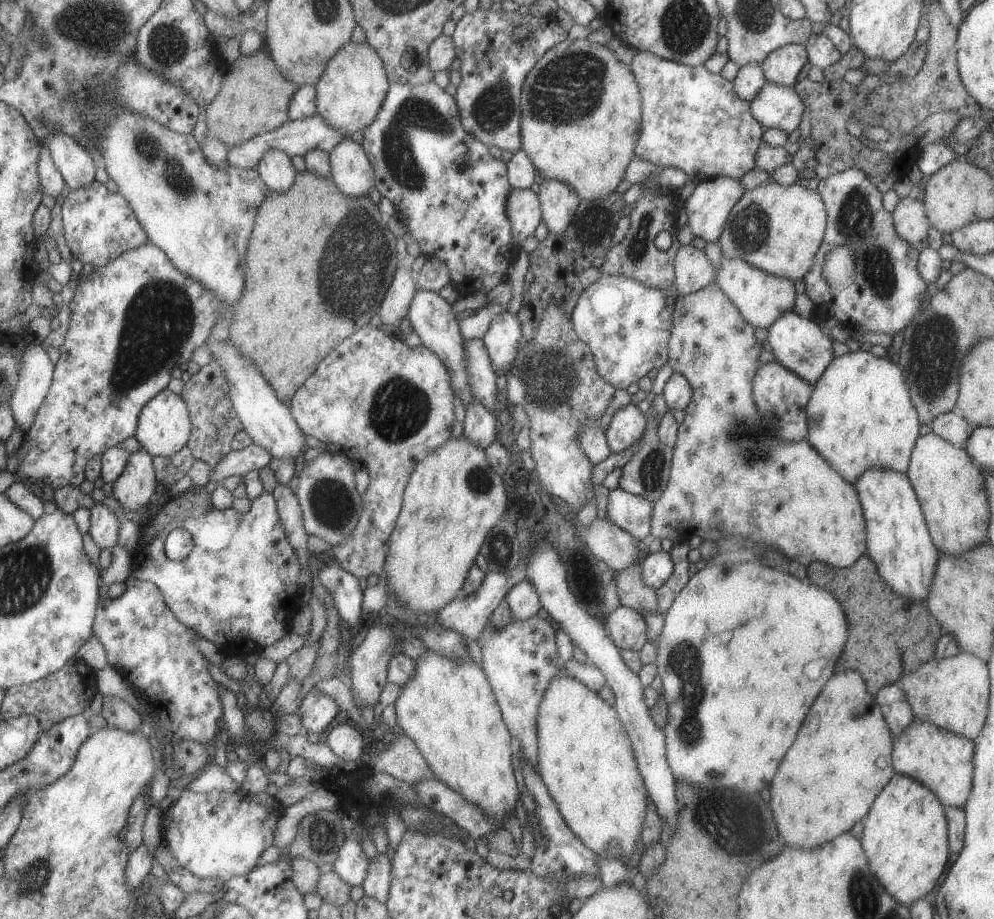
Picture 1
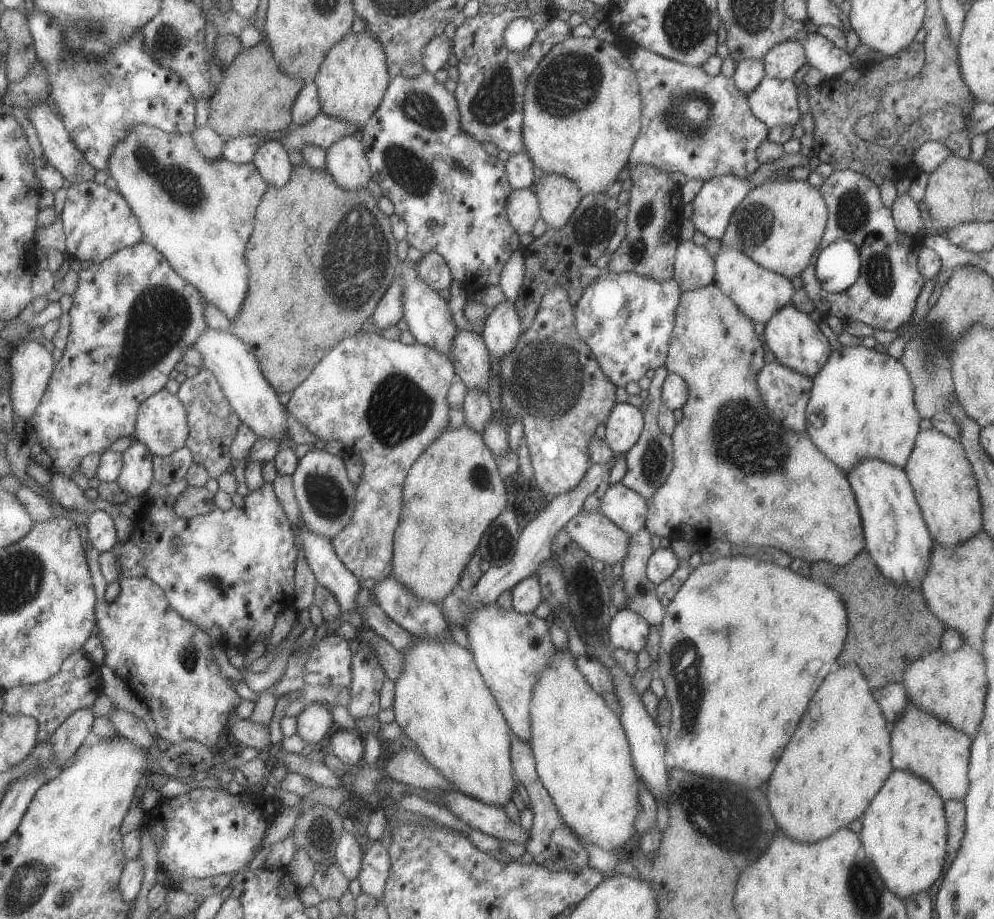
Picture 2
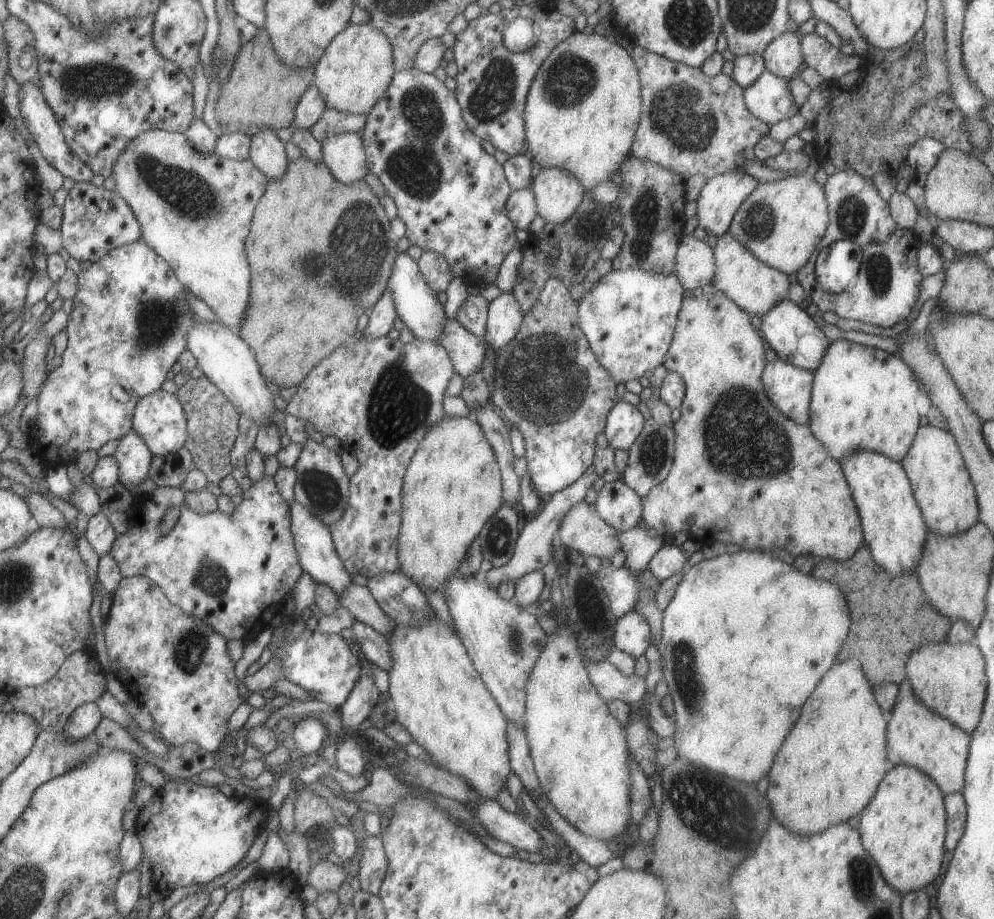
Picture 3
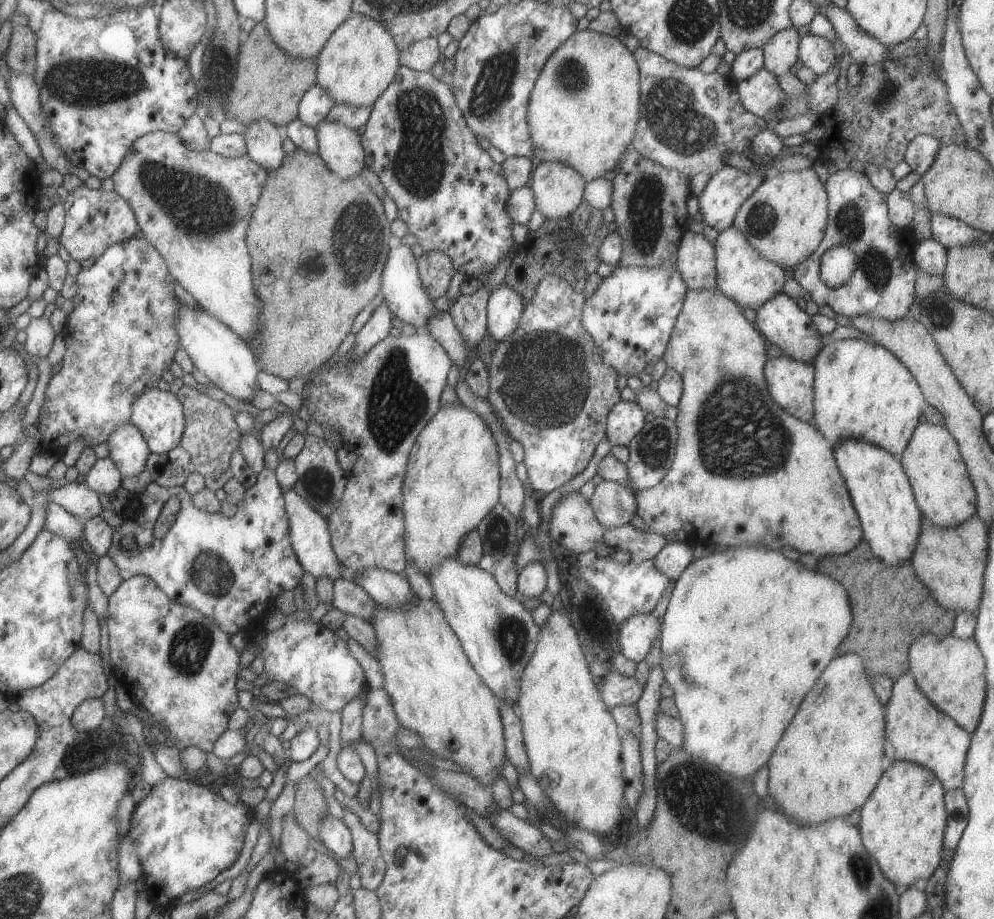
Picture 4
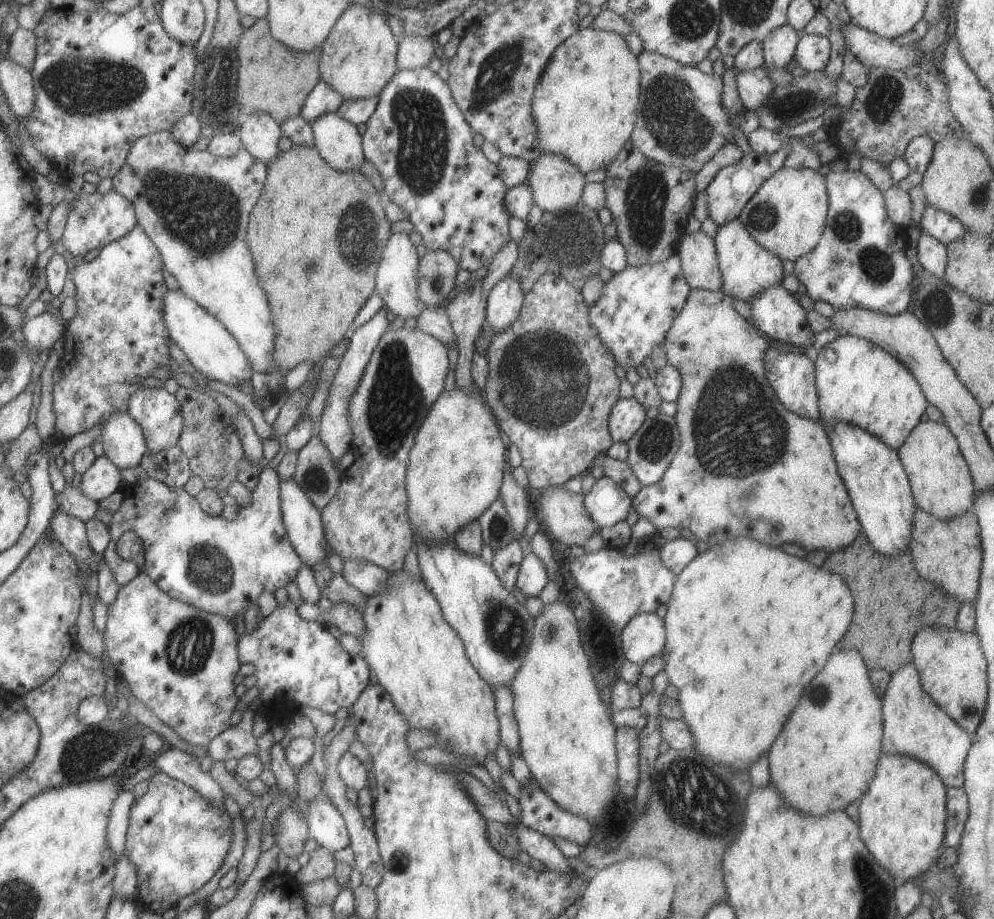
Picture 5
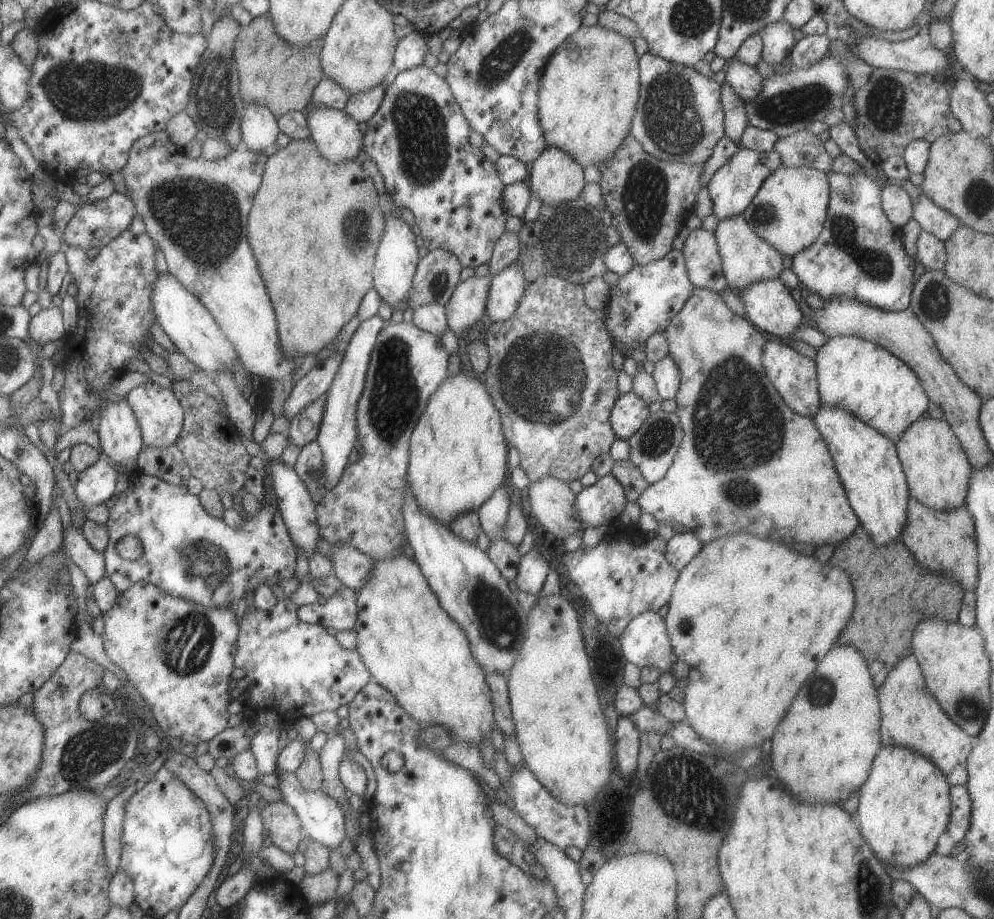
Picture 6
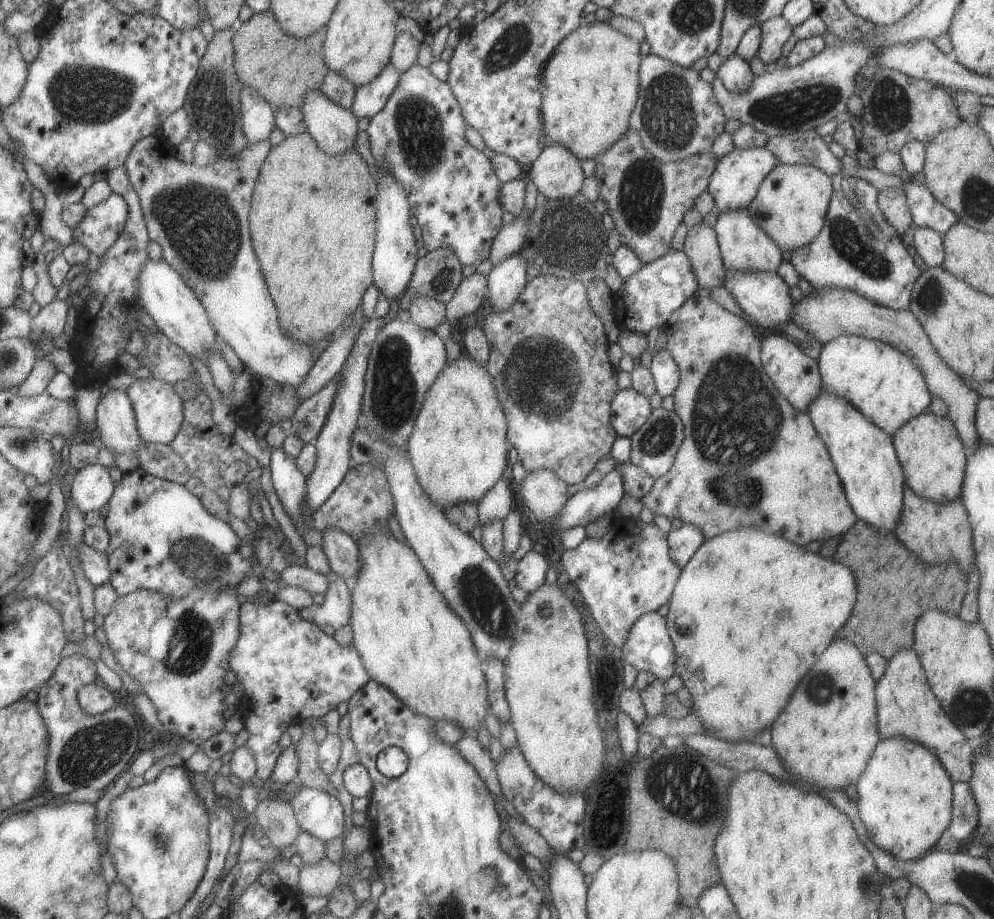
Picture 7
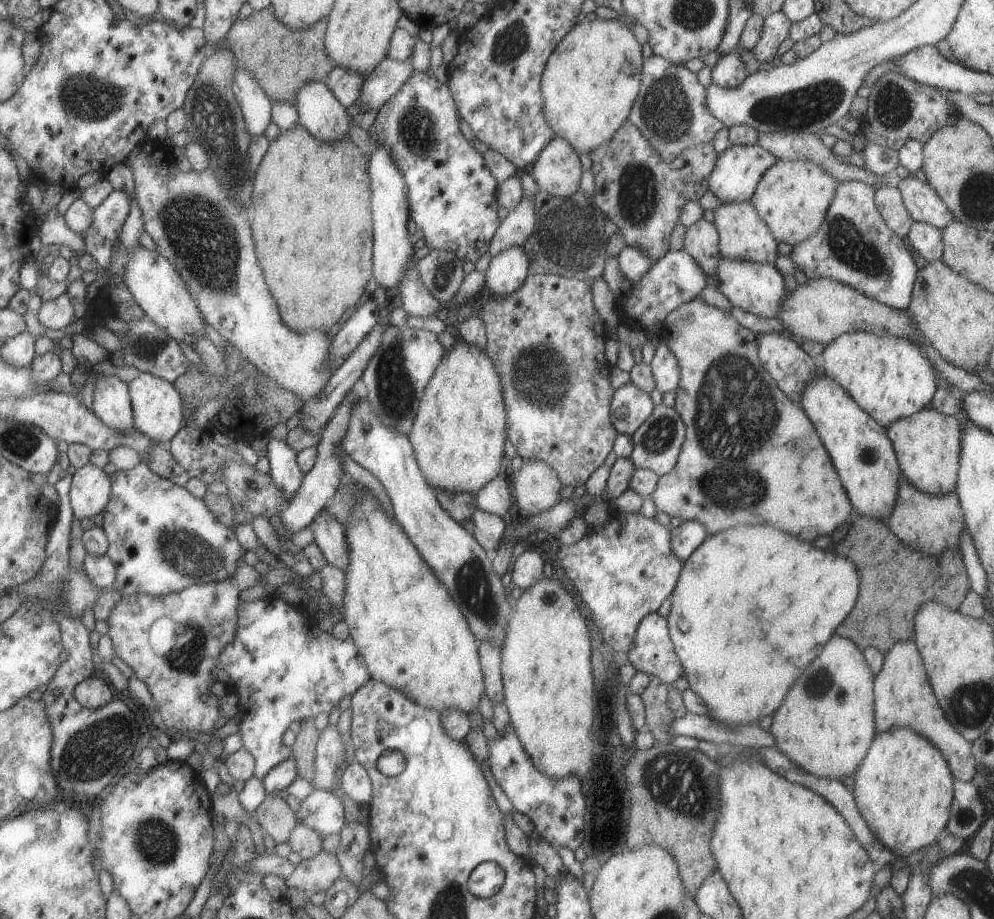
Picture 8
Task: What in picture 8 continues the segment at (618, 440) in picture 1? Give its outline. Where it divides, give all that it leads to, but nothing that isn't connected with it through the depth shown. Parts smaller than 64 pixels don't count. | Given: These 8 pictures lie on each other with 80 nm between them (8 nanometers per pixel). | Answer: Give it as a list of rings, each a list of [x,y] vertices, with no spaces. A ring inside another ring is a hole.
[[[632,383],[614,390],[610,401],[610,420],[616,433],[633,435],[643,420],[651,414],[653,404],[649,393],[643,392]]]

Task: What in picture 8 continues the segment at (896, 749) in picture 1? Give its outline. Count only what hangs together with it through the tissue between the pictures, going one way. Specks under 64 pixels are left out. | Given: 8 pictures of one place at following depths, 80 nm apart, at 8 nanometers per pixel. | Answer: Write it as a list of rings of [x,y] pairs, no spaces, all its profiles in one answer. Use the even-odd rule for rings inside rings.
[[[897,640],[897,642],[885,652],[883,665],[881,666],[880,671],[874,675],[873,692],[874,727],[877,733],[882,733],[883,731],[895,727],[911,729],[919,736],[925,738],[925,740],[928,740],[937,750],[939,750],[946,760],[947,766],[955,781],[969,782],[974,780],[977,762],[971,754],[971,743],[966,741],[945,718],[943,711],[940,709],[938,700],[935,698],[932,688],[930,687],[922,659],[920,658],[916,644],[913,641],[907,640],[906,642],[901,642],[901,640]]]

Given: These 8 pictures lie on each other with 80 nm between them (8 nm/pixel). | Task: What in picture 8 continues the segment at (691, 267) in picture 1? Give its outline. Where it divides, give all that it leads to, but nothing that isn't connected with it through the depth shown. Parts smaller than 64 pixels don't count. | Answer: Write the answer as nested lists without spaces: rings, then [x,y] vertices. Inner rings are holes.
[[[700,218],[685,228],[683,250],[699,264],[703,274],[712,280],[717,260],[719,260],[718,233],[712,222]]]

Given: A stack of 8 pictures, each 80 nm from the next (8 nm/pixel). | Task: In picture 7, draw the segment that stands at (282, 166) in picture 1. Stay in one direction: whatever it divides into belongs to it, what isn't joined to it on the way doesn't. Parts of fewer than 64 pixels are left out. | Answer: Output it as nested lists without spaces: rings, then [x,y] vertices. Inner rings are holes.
[[[241,84],[239,100],[242,133],[248,144],[267,141],[269,133],[275,127],[274,110],[258,92],[252,91],[243,84]]]

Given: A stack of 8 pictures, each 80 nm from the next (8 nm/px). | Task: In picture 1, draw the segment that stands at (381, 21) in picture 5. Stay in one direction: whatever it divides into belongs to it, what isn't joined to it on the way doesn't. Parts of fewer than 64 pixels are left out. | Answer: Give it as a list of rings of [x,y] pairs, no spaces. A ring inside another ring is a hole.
[[[347,42],[329,60],[319,81],[314,85],[316,89],[315,113],[325,120],[327,126],[339,130],[344,138],[354,132],[362,132],[377,116],[387,92],[386,78],[381,58],[377,52],[364,43]]]

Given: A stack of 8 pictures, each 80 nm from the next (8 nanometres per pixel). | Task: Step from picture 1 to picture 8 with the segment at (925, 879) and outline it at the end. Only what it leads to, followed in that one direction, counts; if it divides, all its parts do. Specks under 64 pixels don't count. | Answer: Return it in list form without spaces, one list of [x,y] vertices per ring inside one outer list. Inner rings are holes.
[[[895,727],[882,733],[876,732],[867,756],[859,763],[853,778],[852,795],[870,833],[898,857],[905,857],[919,848],[935,844],[937,834],[946,828],[955,780],[939,750],[911,729]]]

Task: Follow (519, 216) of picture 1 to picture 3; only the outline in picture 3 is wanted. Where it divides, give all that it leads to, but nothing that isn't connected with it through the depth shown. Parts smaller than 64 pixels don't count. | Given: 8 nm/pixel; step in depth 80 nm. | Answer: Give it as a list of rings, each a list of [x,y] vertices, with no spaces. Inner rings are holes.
[[[530,187],[510,192],[504,204],[507,217],[516,229],[526,231],[536,212],[536,201]]]

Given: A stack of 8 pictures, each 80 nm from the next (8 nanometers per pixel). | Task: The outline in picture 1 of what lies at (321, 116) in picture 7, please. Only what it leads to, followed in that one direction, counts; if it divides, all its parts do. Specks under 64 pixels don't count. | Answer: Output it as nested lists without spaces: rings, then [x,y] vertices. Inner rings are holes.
[[[344,138],[329,153],[331,179],[346,196],[367,195],[375,181],[373,168],[359,144]]]

